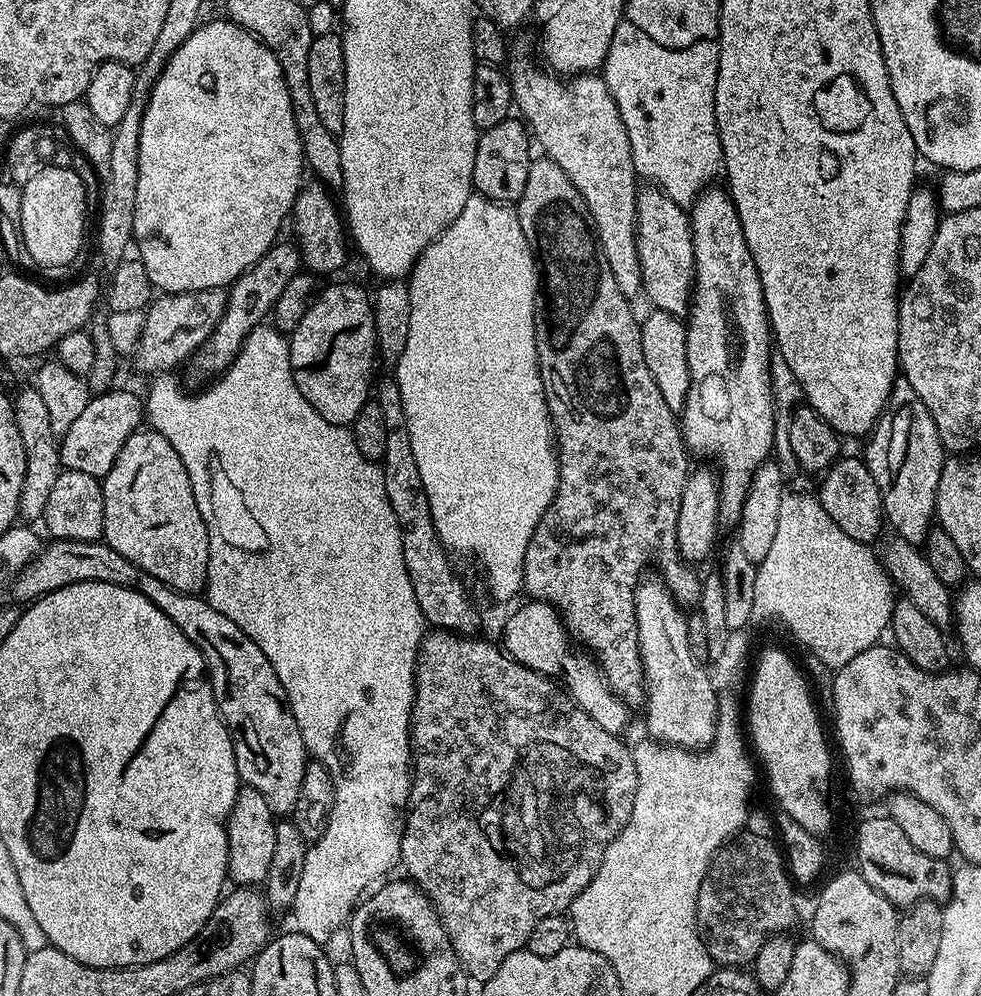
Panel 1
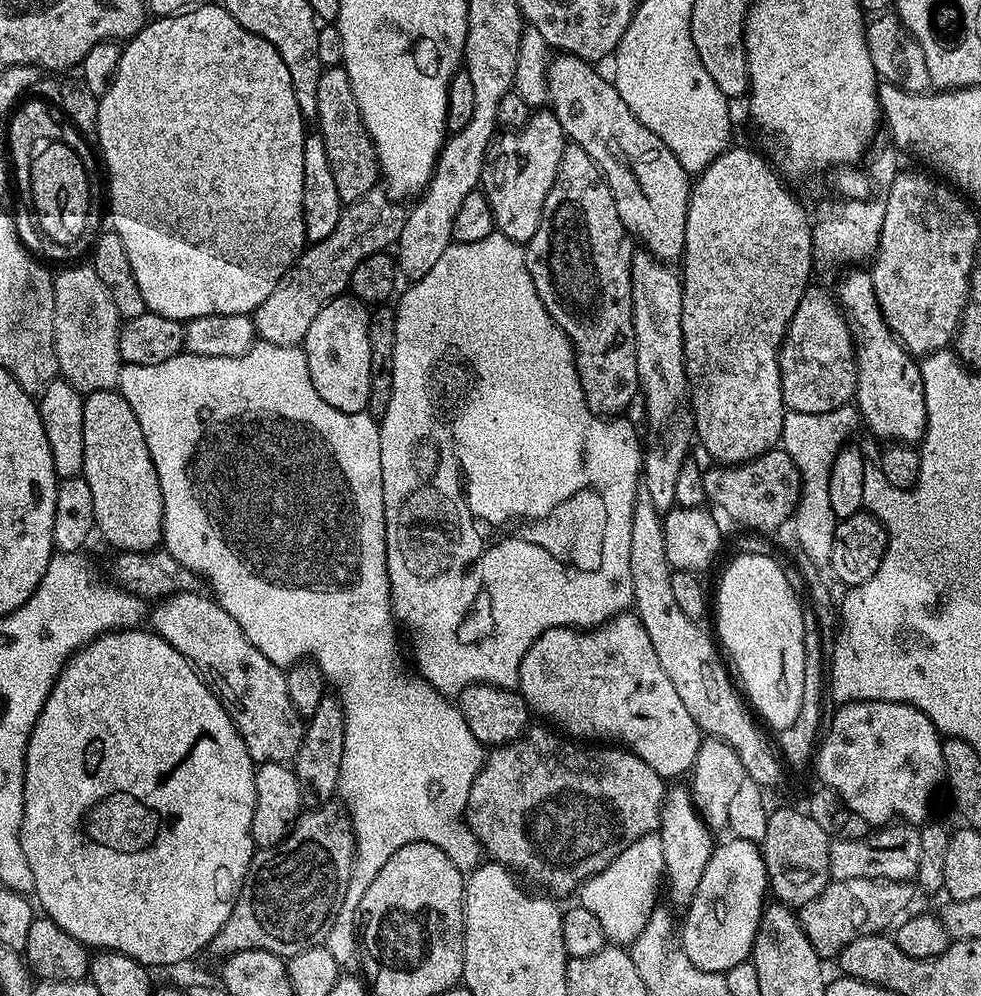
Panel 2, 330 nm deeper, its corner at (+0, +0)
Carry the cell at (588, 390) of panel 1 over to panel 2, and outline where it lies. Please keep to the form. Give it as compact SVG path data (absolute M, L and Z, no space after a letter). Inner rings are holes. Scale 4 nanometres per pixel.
M571 142L565 143L562 162L558 166L558 174L554 178L554 186L550 186L550 194L546 194L546 202L542 210L542 218L538 222L538 230L534 230L534 238L530 238L524 248L524 257L526 258L526 270L532 275L534 286L538 290L538 298L546 306L550 318L566 334L566 338L572 344L572 353L576 356L576 373L580 379L580 385L584 391L584 397L592 411L605 417L616 418L621 415L620 412L632 399L637 399L640 392L640 379L638 378L638 362L636 361L636 335L634 334L634 318L632 317L632 257L634 255L633 241L630 239L630 233L624 228L624 223L620 217L617 197L610 190L610 186L605 182L604 175L600 168L582 150L582 146Z

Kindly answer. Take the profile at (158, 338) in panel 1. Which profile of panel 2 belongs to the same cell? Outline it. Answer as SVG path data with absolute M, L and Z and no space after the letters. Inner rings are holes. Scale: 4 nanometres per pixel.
M380 186L371 188L364 199L351 201L341 211L334 234L309 243L278 286L274 286L270 298L256 308L252 322L257 337L263 343L274 346L294 348L303 345L310 322L318 318L318 310L322 310L322 306L329 304L334 297L345 295L358 262L395 245L402 234L405 215L405 205L393 200Z

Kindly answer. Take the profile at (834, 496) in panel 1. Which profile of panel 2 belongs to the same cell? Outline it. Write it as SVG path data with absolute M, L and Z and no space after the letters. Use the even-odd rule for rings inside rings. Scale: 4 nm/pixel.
M777 446L772 451L746 464L712 466L704 474L704 495L713 500L732 520L756 532L775 533L783 523L793 519L796 503L800 501L800 471L785 452Z

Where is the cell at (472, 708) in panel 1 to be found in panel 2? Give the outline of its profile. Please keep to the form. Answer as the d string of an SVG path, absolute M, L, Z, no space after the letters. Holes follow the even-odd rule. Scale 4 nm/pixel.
M532 726L525 731L522 738L517 738L510 744L493 747L487 753L483 768L480 769L480 773L474 778L474 782L470 786L466 823L468 829L478 838L481 849L487 855L489 852L492 855L489 857L495 863L502 864L505 868L519 874L529 885L537 884L537 886L532 886L551 894L553 897L561 898L560 896L568 896L571 892L573 895L585 880L602 870L606 870L606 866L610 866L610 862L614 862L614 858L618 858L618 854L625 852L634 842L638 842L646 834L656 832L659 829L660 811L664 805L666 795L666 780L665 777L659 776L654 770L650 770L650 766L646 766L646 762L642 762L642 758L638 758L632 752L621 750L616 746L600 746L597 747L600 748L597 752L587 752L586 749L579 748L579 746L584 747L579 743L568 738L559 740L555 736L557 733L552 732Z

